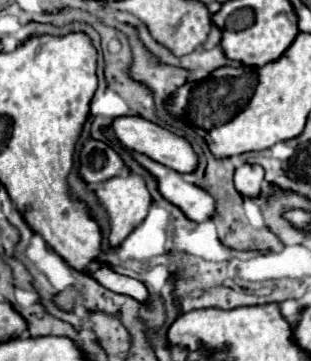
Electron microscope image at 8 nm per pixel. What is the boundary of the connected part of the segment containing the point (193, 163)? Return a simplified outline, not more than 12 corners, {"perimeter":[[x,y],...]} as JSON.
{"perimeter":[[137,117],[109,127],[131,151],[191,173],[197,155],[167,129]]}

